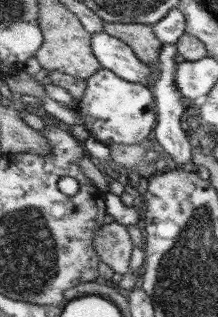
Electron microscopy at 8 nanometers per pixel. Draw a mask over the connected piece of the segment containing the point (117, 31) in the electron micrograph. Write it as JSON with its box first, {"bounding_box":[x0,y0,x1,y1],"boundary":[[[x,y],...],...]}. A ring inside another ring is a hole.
{"bounding_box":[106,21,165,66],"boundary":[[[106,21],[106,31],[126,40],[140,59],[145,60],[150,66],[160,62],[160,57],[165,46],[158,37],[154,24],[138,23],[112,23]]]}

